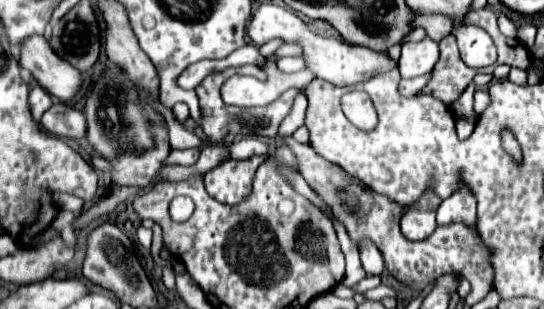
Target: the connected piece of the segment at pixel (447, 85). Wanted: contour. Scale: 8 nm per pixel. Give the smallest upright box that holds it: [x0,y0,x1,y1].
[419,35,477,105]

